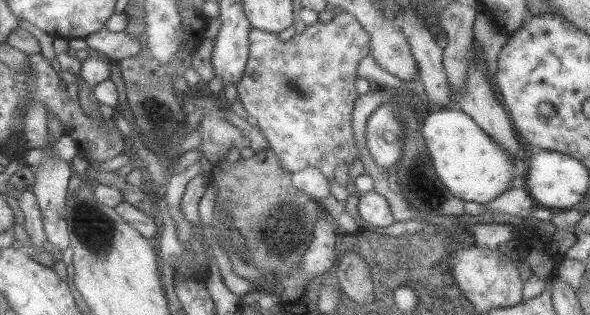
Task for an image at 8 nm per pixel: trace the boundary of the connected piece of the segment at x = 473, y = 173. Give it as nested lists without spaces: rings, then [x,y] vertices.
[[[440,109],[422,119],[421,131],[436,174],[456,199],[488,204],[510,190],[516,176],[522,176],[522,164],[496,144],[460,109]]]

